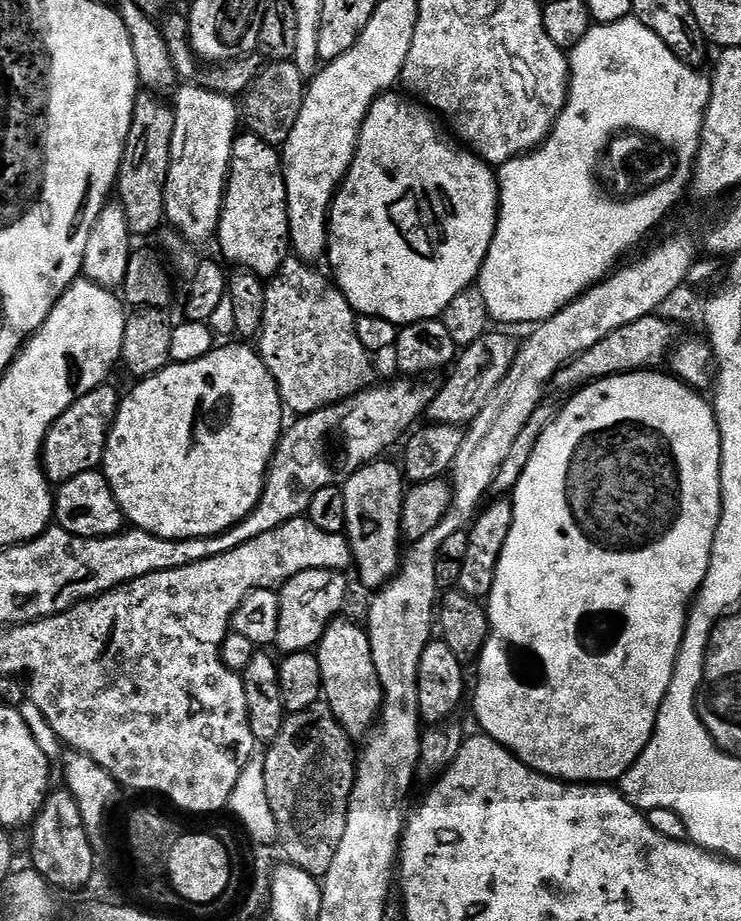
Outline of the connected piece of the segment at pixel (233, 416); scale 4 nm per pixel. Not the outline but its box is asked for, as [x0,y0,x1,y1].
[102,342,286,540]

